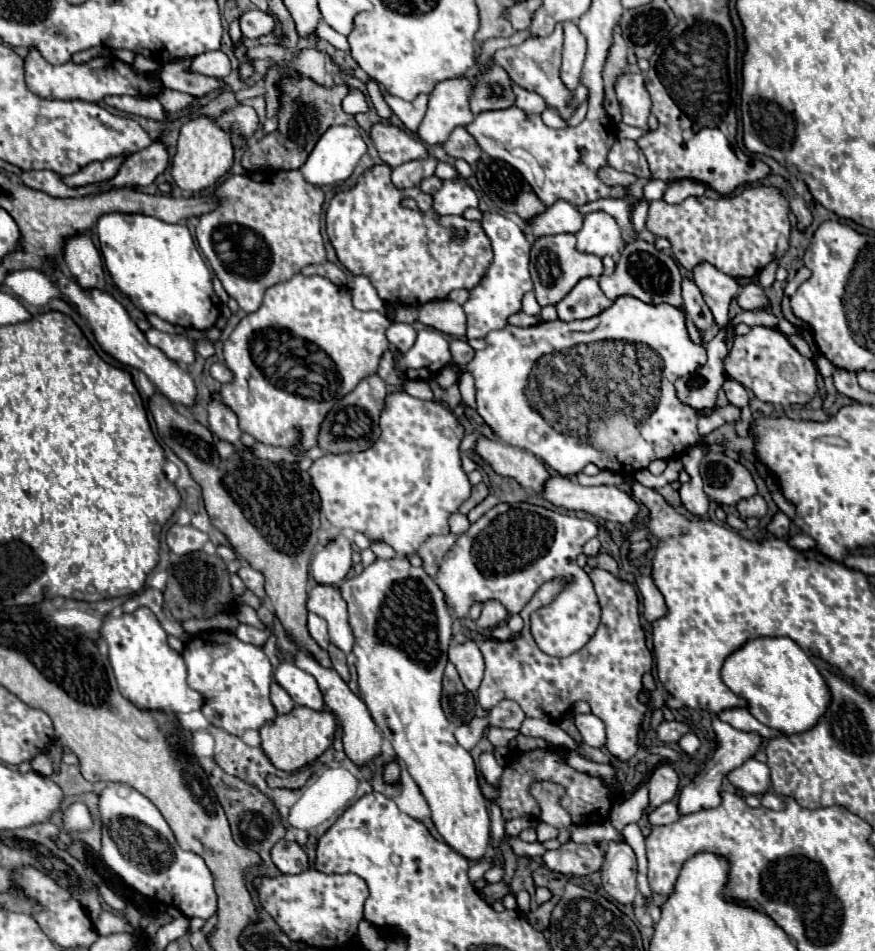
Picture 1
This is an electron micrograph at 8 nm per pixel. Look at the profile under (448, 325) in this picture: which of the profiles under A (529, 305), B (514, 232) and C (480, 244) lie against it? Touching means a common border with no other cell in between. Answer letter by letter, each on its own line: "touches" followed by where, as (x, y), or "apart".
A: apart
B: touches (465, 321)
C: touches (432, 300)

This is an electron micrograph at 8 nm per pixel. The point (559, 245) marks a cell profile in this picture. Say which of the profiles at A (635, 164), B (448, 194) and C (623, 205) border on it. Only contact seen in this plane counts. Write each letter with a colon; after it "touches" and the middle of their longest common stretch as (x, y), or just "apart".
A: apart
B: apart
C: apart

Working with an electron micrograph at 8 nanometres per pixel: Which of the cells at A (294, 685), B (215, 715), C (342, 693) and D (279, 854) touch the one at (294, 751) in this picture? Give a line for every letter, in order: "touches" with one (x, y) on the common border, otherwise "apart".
A: touches (310, 708)
B: touches (268, 720)
C: touches (333, 714)
D: apart

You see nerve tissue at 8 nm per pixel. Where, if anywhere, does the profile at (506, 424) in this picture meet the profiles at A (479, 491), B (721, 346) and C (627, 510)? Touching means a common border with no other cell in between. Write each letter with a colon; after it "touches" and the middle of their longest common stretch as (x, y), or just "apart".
A: apart
B: touches (687, 375)
C: touches (562, 475)

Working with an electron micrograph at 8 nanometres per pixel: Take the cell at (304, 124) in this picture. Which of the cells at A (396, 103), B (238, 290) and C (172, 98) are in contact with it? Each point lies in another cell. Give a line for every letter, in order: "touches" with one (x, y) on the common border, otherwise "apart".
A: apart
B: touches (272, 168)
C: apart

